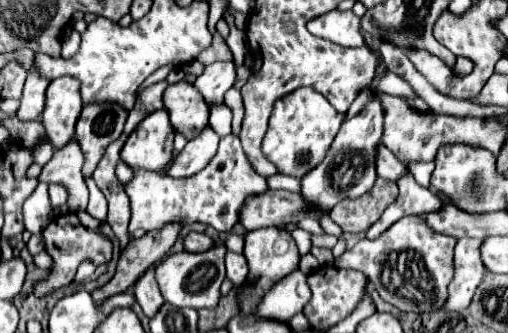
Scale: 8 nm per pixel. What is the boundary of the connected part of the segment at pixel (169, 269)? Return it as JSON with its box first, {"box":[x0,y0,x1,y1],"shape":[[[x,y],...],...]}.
{"box":[154,244,226,310],"shape":[[[220,244],[202,254],[188,254],[188,252],[170,254],[164,262],[156,264],[154,274],[164,300],[176,308],[196,308],[196,310],[214,308],[220,300],[220,284],[226,276],[224,254],[226,248]]]}

